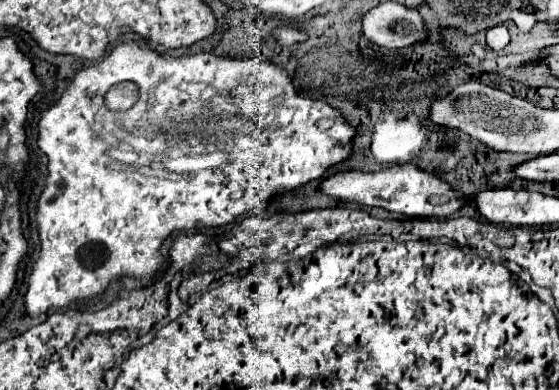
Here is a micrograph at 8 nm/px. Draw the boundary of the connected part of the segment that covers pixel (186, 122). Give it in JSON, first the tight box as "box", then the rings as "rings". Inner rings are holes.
{"box":[22,40,358,316],"rings":[[[124,40],[120,46],[116,46],[104,60],[98,64],[92,64],[84,70],[78,70],[76,76],[72,78],[70,86],[62,92],[62,96],[42,112],[42,118],[38,122],[38,148],[46,154],[48,158],[48,174],[46,174],[46,186],[38,198],[36,204],[36,224],[38,224],[38,234],[40,234],[40,256],[32,266],[32,274],[28,280],[28,290],[26,290],[26,304],[22,316],[40,316],[48,310],[60,310],[66,308],[70,302],[80,302],[80,304],[90,304],[96,302],[98,296],[102,296],[110,282],[130,276],[130,278],[148,278],[154,280],[156,274],[160,272],[164,264],[164,256],[160,254],[162,242],[174,234],[174,232],[184,232],[184,230],[198,230],[198,228],[220,228],[230,222],[234,222],[238,216],[248,214],[248,212],[266,212],[272,198],[282,192],[292,192],[312,180],[320,180],[324,172],[330,166],[336,166],[352,156],[352,138],[358,134],[358,130],[348,124],[344,114],[324,100],[310,100],[302,98],[296,94],[292,80],[286,70],[278,68],[276,64],[268,62],[264,56],[254,56],[248,60],[234,60],[234,58],[222,58],[214,54],[190,54],[190,56],[166,56],[158,54],[156,50],[150,48],[150,44],[144,40]],[[120,82],[134,82],[140,86],[140,98],[138,102],[124,110],[124,112],[112,112],[104,106],[104,96],[106,92]]]}

